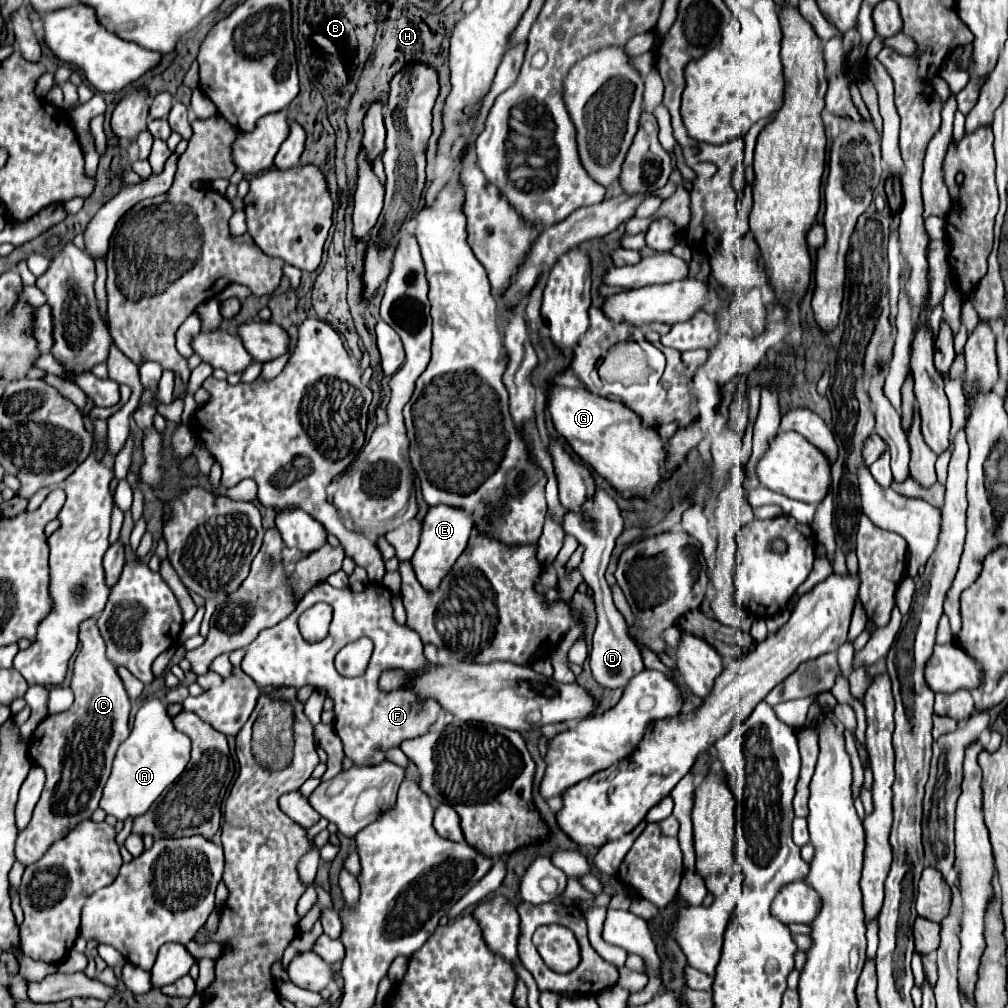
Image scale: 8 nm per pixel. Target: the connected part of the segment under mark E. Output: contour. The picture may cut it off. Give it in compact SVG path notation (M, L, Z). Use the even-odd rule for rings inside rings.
M445 504L429 508L429 512L423 520L421 542L419 542L419 546L417 546L417 550L411 558L411 564L415 568L415 576L425 590L435 592L435 588L439 588L443 576L447 576L447 572L451 572L455 560L467 548L471 528L473 528L471 516L465 510L457 510L457 508L451 508L451 506L445 506Z

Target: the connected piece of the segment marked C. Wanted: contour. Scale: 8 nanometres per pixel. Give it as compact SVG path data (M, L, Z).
M95 618L85 620L81 624L79 630L79 642L81 642L81 650L75 658L73 664L73 678L71 678L71 690L75 694L75 702L67 712L55 714L55 716L47 716L33 732L31 740L29 740L29 758L33 764L41 766L47 774L47 782L45 782L45 790L33 810L33 818L27 824L25 830L19 832L17 836L17 844L15 844L15 858L17 862L21 862L23 866L37 862L45 850L59 838L69 834L69 828L73 830L79 822L91 818L91 814L95 812L99 800L101 800L101 790L109 778L111 772L111 762L113 756L119 748L121 742L127 740L129 736L129 710L131 710L131 702L127 698L127 692L123 688L121 678L115 672L115 666L107 660L105 656L105 640L99 636Z

